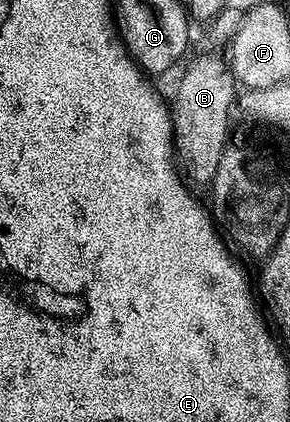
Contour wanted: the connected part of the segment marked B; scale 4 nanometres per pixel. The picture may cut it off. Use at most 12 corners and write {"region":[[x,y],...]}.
{"region":[[219,57],[194,58],[169,107],[173,151],[210,185],[237,84]]}

